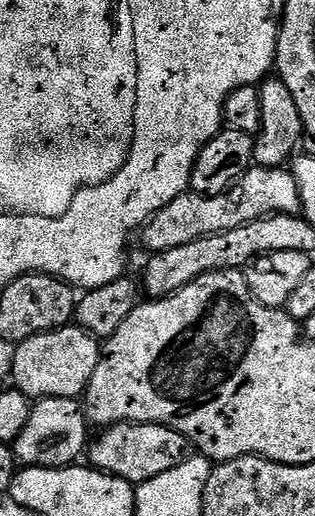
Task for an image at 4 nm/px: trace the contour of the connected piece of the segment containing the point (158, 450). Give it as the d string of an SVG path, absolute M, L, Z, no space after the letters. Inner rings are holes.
M117 422L114 426L101 429L86 447L86 458L95 469L105 474L124 478L127 482L139 484L170 472L190 457L190 443L186 436L169 426L155 426L153 422Z

